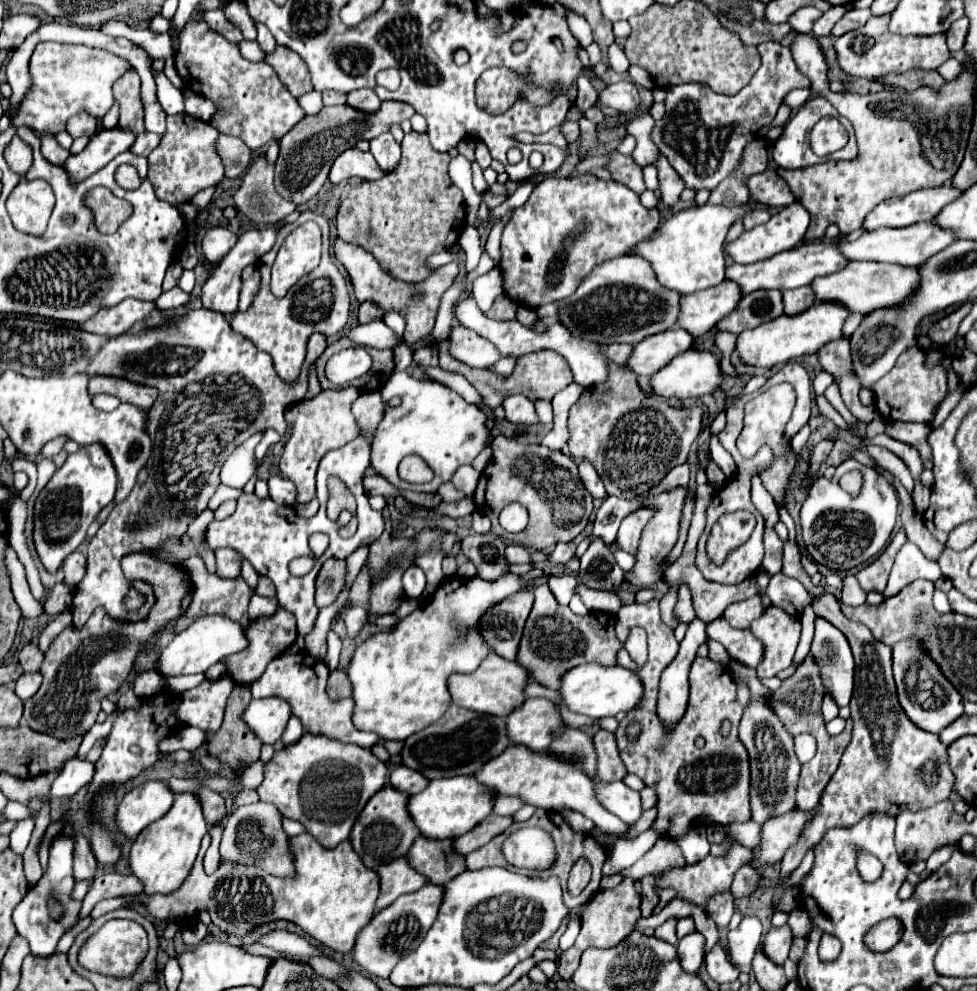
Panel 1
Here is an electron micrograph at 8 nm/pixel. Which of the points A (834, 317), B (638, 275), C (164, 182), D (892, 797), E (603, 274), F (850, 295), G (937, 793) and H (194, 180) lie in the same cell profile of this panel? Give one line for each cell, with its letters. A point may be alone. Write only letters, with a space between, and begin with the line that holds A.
A
B E
C H
D G
F

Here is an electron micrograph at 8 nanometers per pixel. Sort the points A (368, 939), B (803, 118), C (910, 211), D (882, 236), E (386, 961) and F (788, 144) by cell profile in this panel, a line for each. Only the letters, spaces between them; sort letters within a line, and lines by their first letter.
A E
B F
C
D

